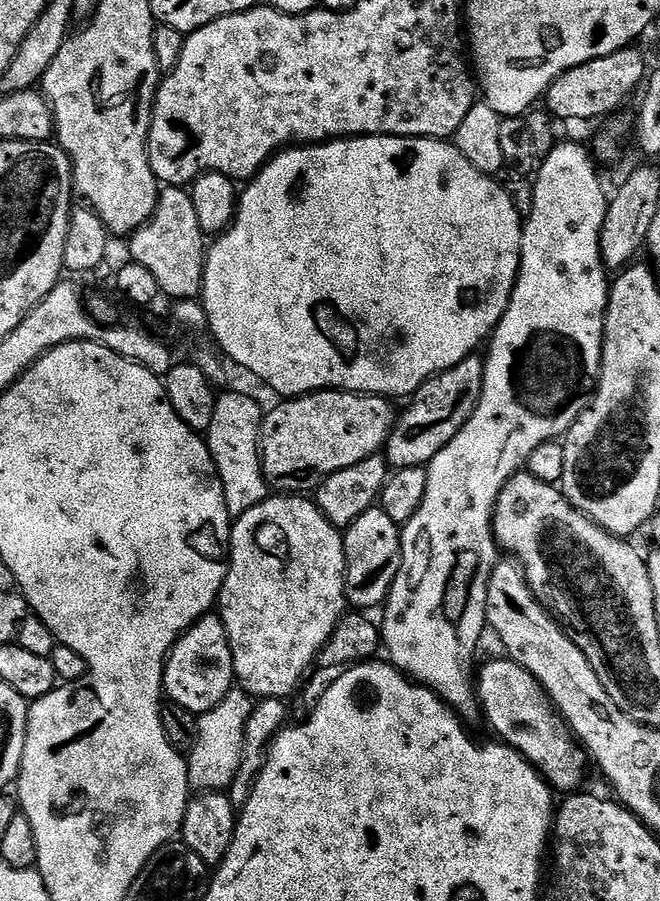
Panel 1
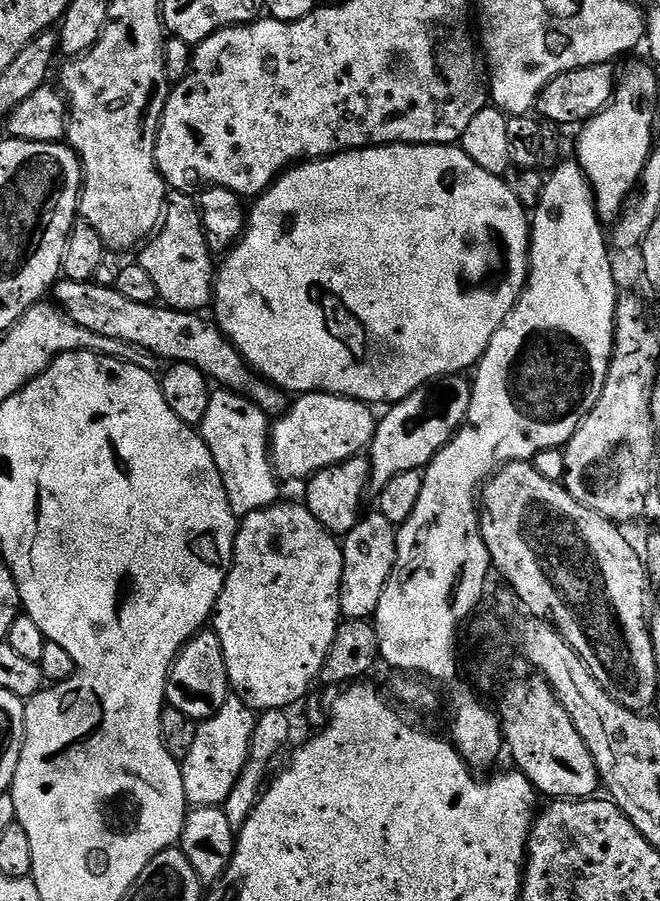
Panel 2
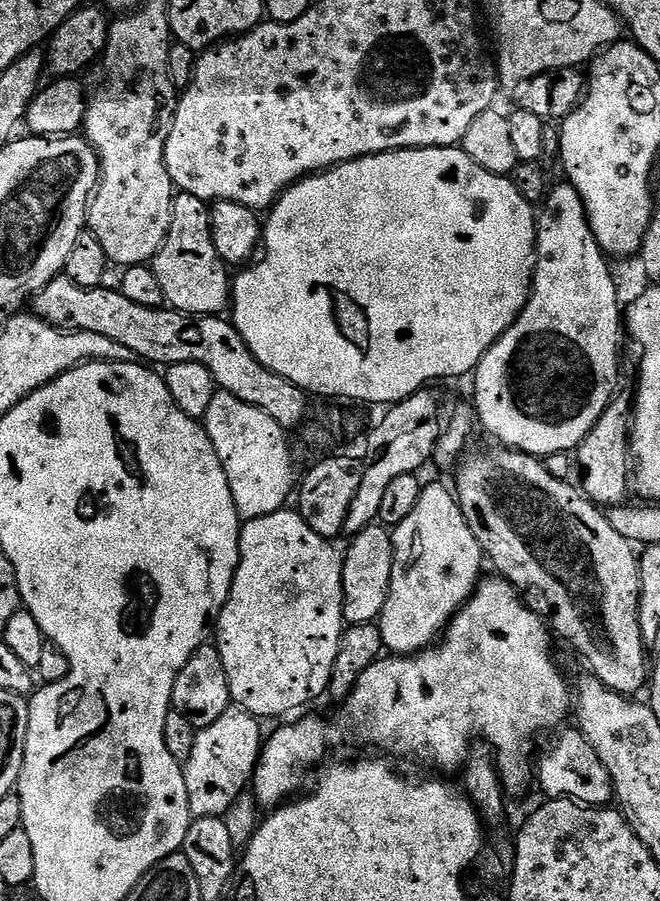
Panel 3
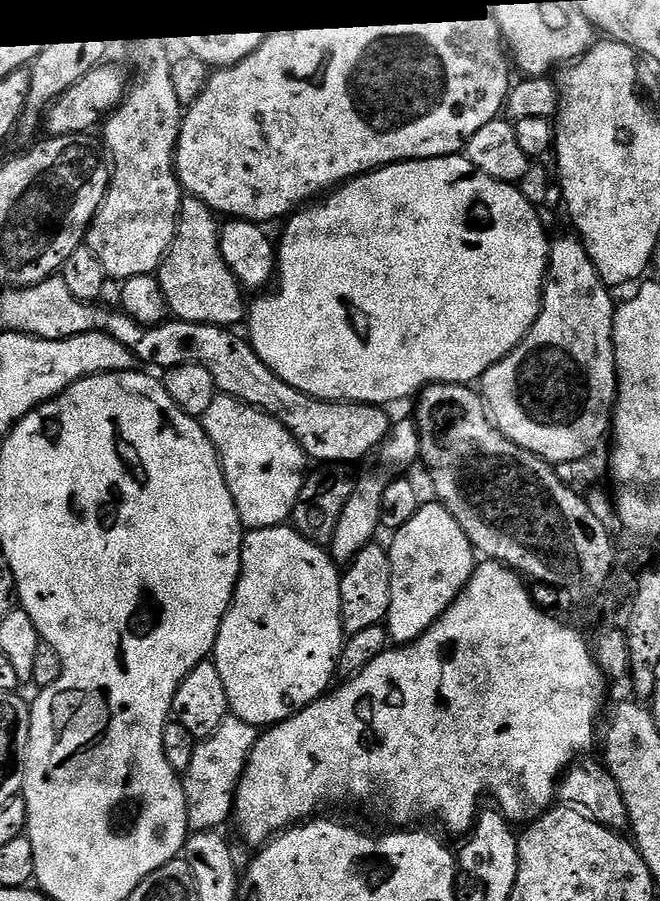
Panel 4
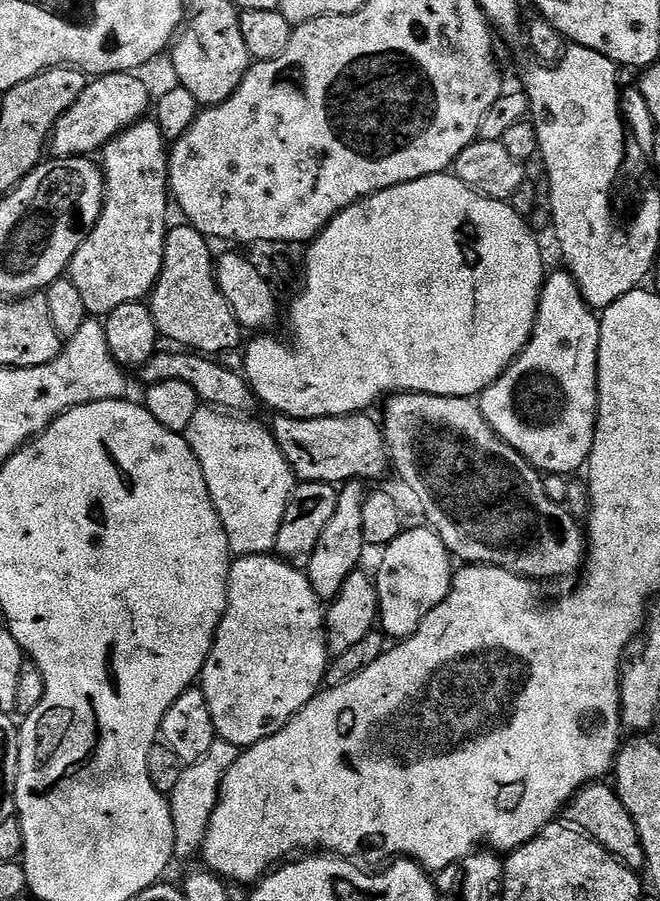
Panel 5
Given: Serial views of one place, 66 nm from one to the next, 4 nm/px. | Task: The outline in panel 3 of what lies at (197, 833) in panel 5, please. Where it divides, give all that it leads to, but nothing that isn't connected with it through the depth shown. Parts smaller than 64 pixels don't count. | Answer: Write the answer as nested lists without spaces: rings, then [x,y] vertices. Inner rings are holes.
[[[230,706],[222,718],[197,731],[194,750],[182,764],[193,817],[227,817],[227,812],[235,806],[236,799],[246,792],[256,775],[260,749],[266,739],[266,732],[260,729],[260,724],[261,721],[244,708]]]

